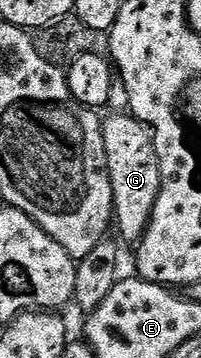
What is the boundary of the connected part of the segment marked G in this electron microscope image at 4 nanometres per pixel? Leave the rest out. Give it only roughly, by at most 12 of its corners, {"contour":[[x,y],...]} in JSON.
{"contour":[[102,118],[116,230],[141,242],[162,187],[154,134]]}

